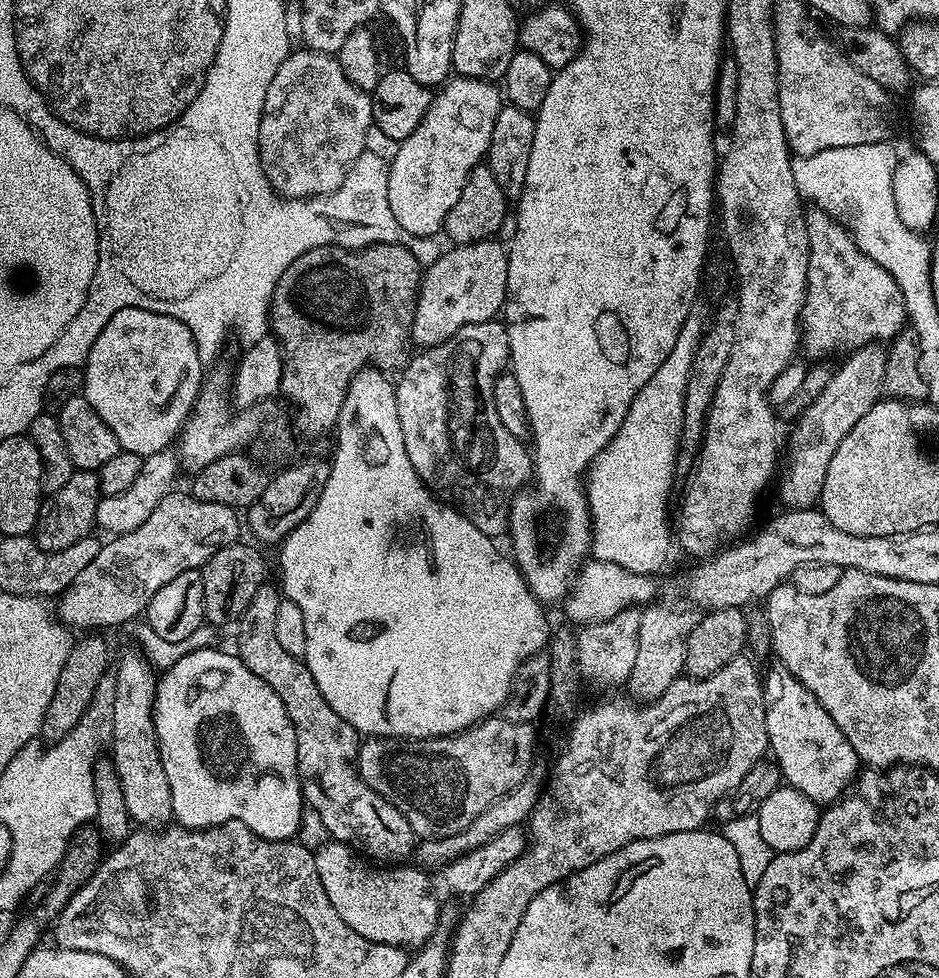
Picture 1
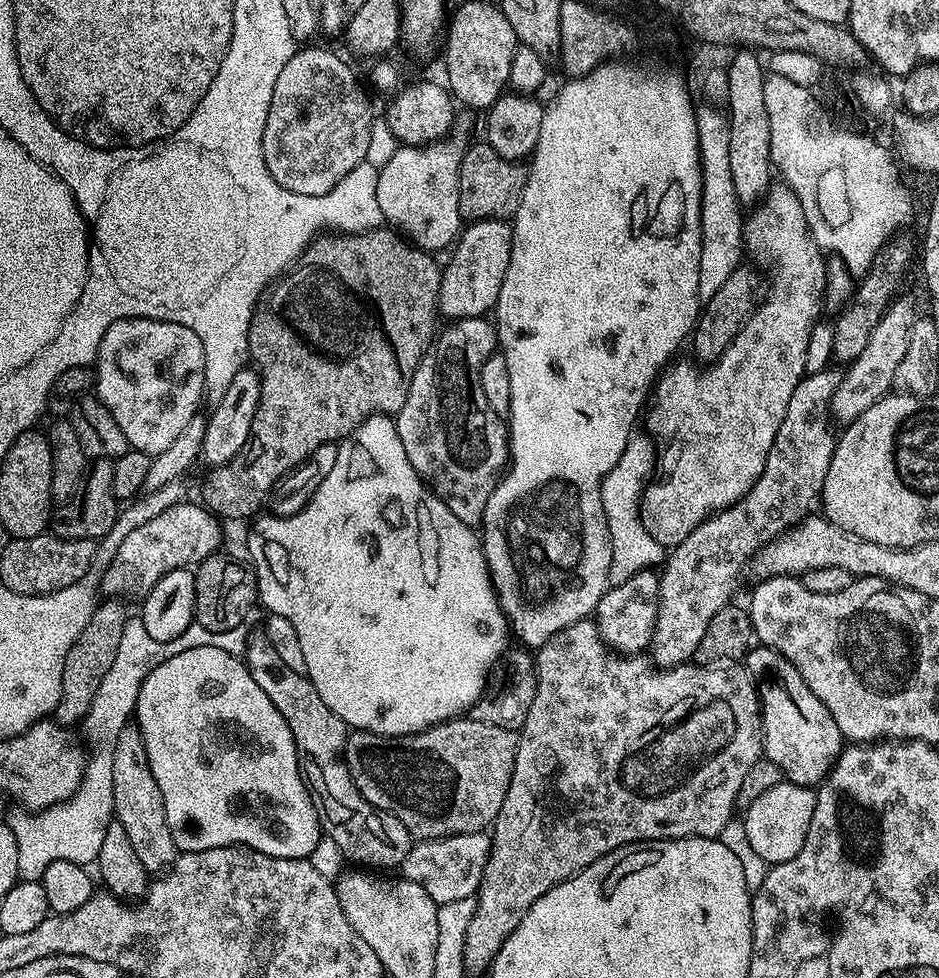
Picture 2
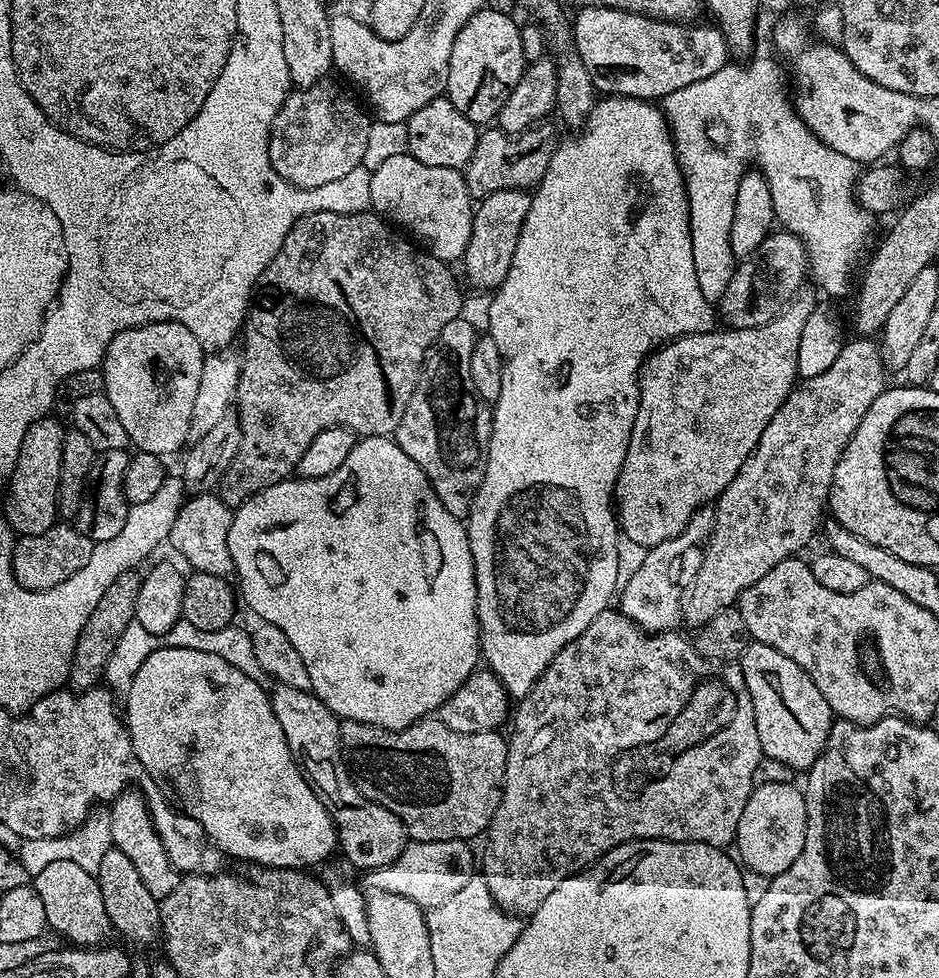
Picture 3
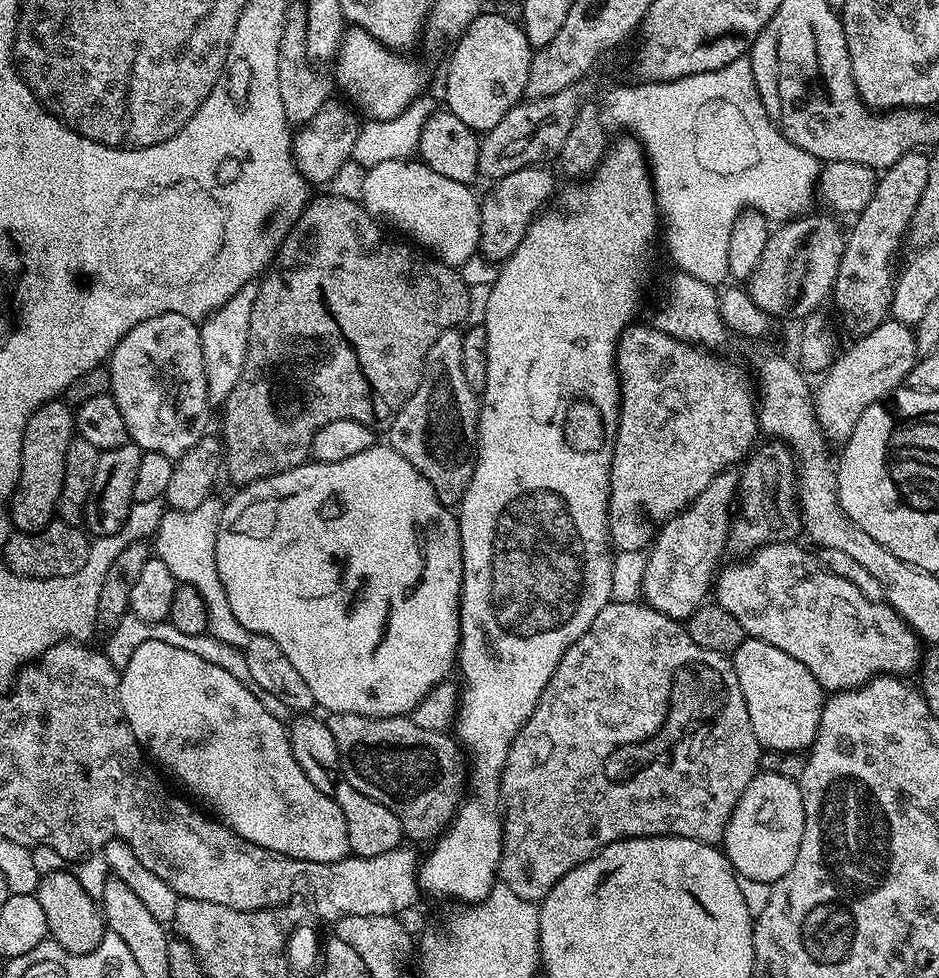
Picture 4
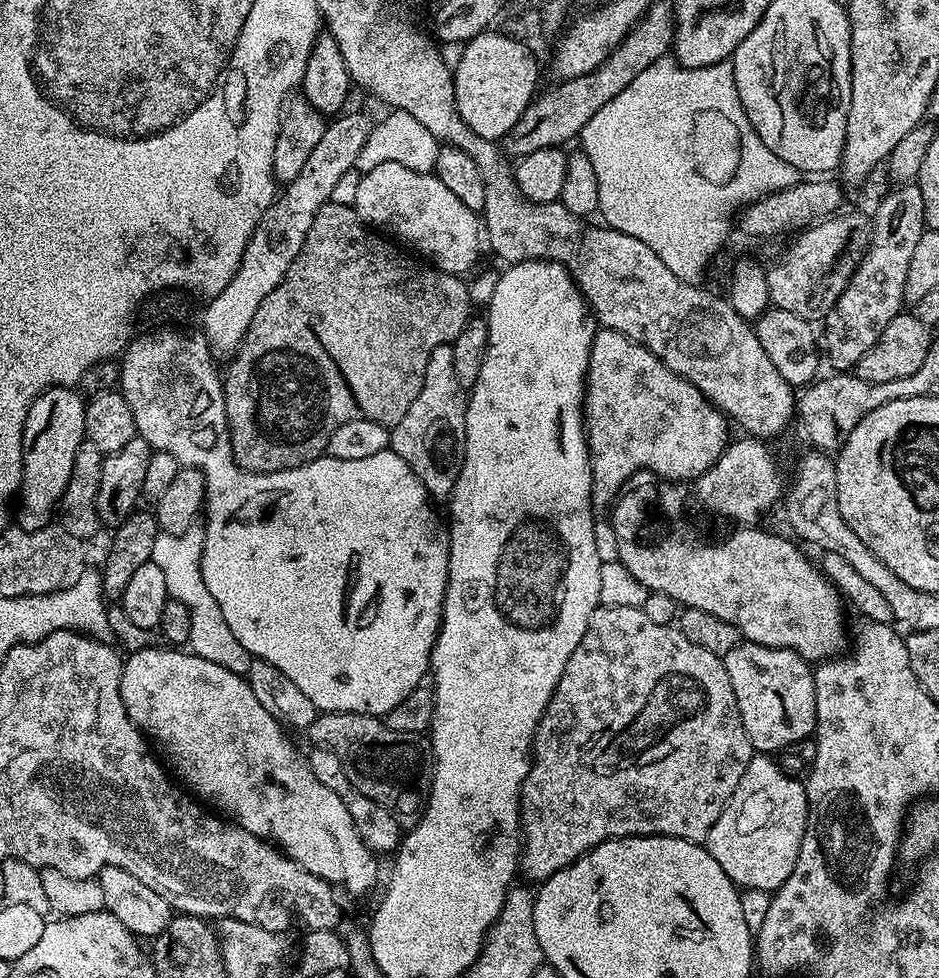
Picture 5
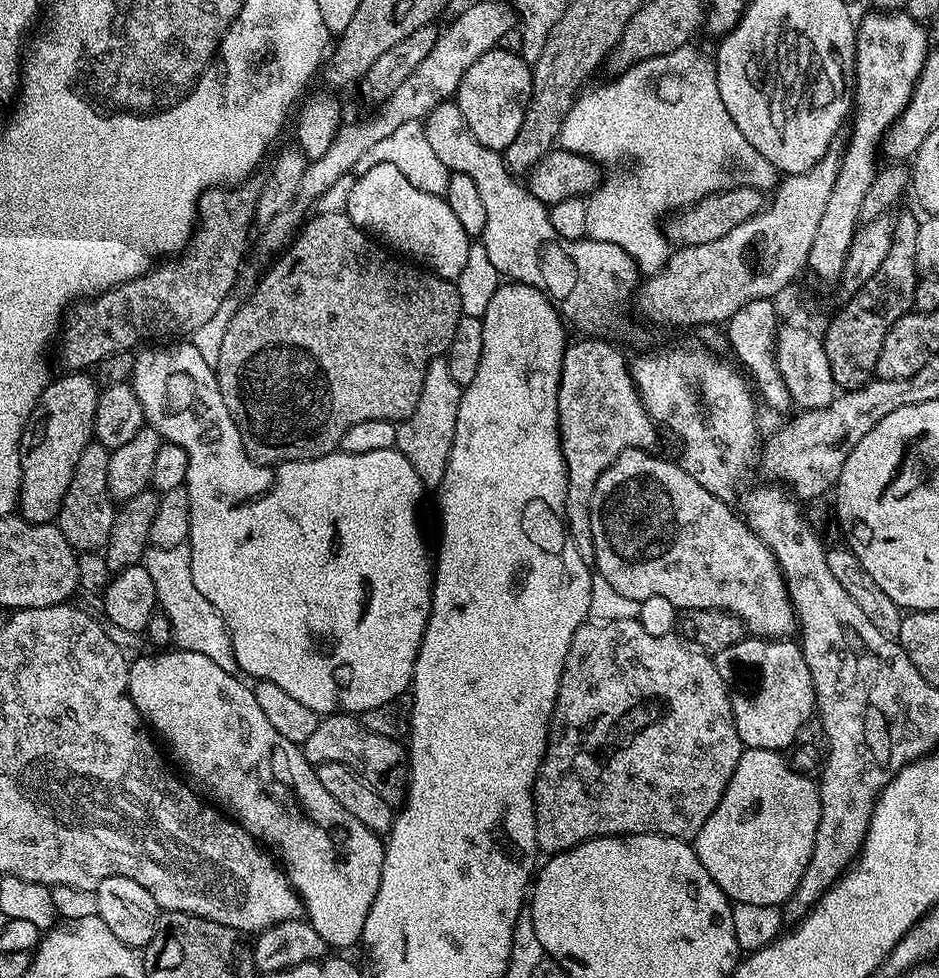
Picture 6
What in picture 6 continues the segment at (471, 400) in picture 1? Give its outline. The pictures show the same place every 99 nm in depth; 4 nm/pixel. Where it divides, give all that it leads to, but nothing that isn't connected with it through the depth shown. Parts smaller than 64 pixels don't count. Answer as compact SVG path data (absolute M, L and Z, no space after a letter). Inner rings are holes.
M447 359L432 360L422 382L418 406L414 406L411 414L396 424L395 449L402 453L406 462L410 462L410 466L414 466L414 474L418 474L425 489L439 489L442 474L446 474L446 462L450 462L450 450L454 446L454 430L458 426L461 391L458 382L454 382L450 375Z

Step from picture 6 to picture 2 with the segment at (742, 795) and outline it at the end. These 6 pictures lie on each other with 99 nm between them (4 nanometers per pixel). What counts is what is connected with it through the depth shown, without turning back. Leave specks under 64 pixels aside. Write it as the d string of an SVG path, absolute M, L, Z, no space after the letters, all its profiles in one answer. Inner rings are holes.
M787 782L774 786L774 790L766 790L766 794L754 798L752 805L743 813L742 821L746 838L749 839L755 854L769 866L790 862L790 858L794 858L806 842L810 818L814 818L815 805L816 794L811 787Z

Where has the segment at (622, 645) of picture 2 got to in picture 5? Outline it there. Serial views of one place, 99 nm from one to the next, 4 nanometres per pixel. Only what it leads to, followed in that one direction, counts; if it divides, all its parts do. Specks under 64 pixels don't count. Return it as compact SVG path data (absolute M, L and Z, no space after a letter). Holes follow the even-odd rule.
M745 435L744 440L733 439L724 453L695 481L696 496L716 516L733 520L736 526L756 526L761 523L760 515L767 508L781 503L786 492L786 476L780 473L776 460L772 457L765 441Z

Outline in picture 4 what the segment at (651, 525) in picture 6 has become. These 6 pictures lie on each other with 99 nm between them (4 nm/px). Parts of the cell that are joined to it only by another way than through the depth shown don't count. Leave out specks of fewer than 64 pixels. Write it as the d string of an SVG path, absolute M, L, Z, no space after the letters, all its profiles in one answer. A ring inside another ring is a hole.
M800 542L787 544L767 544L758 548L747 558L740 558L724 573L721 571L714 580L714 600L738 622L742 622L745 633L753 640L770 642L778 646L790 658L798 658L802 666L814 674L814 678L825 693L845 692L860 688L873 676L903 677L904 672L915 673L922 660L922 640L909 628L907 622L886 602L868 600L856 586L850 586L846 578L830 574L820 565L819 559L812 556Z

